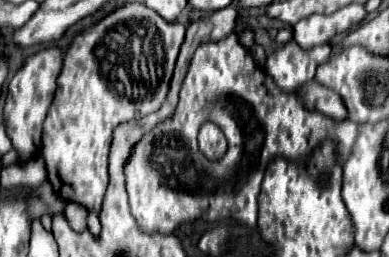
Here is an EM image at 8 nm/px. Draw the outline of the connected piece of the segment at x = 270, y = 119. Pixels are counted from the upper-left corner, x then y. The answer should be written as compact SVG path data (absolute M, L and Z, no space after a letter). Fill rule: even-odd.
M232 33L224 41L202 43L190 61L174 115L162 119L134 145L134 157L126 163L124 173L130 197L130 213L142 233L166 235L184 221L204 219L214 223L224 217L232 217L254 227L258 211L256 197L266 163L270 159L286 157L288 161L304 163L310 159L312 151L328 139L338 143L336 149L340 167L352 155L352 147L358 137L356 123L350 119L336 121L320 111L308 111L296 93L278 89L260 69L256 87L254 75L242 67L246 55L248 51ZM272 85L274 91L268 91ZM206 121L216 123L226 135L226 159L240 157L242 161L214 163L202 155L196 135L200 125ZM234 151L240 155L234 155Z

